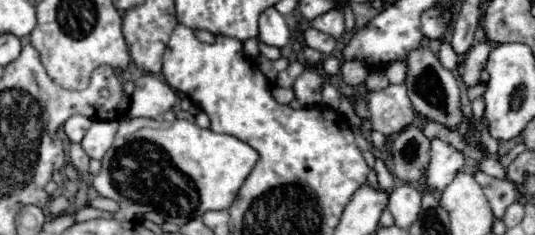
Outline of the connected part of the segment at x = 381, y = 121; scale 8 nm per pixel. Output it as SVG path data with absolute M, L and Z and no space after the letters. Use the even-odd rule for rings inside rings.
M390 84L384 90L370 92L368 108L372 112L372 130L394 136L412 124L416 110L408 98L406 84Z

